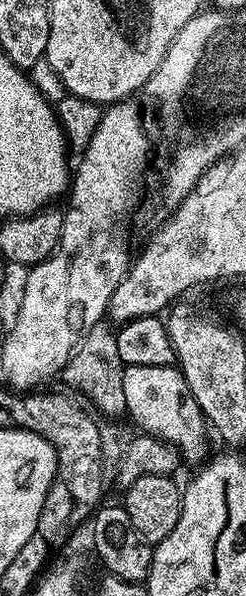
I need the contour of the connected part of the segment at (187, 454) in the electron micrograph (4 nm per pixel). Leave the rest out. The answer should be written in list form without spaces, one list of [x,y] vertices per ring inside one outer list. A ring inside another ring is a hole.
[[[125,366],[123,387],[128,418],[138,426],[139,432],[166,440],[185,462],[187,459],[190,463],[201,464],[207,458],[208,424],[202,416],[200,405],[196,405],[196,397],[192,397],[192,389],[188,389],[188,381],[184,381],[177,366]]]

